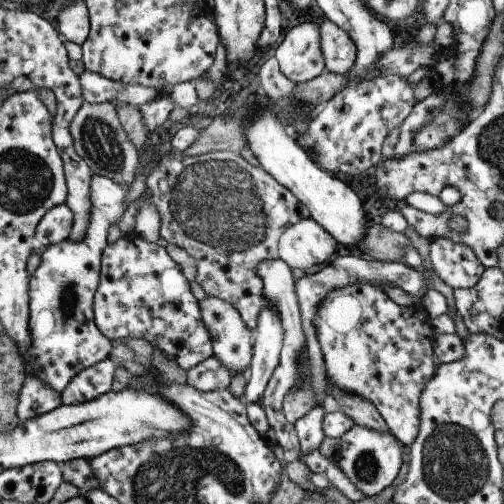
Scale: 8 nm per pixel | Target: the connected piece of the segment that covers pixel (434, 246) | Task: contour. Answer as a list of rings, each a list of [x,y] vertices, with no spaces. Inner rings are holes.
[[[434,238],[430,240],[428,252],[434,272],[453,289],[473,288],[480,280],[484,270],[486,270],[482,262],[476,258],[476,254],[474,254],[474,250],[470,246],[452,242],[450,238]]]

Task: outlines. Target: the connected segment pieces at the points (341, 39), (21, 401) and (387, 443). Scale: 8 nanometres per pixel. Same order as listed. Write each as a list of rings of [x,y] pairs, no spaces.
[[[327,19],[320,26],[320,37],[325,71],[348,74],[357,61],[357,48],[352,38]]]
[[[26,373],[24,385],[18,396],[18,404],[16,404],[16,416],[20,422],[27,422],[30,418],[47,414],[61,405],[62,400],[56,390],[46,386],[36,376]]]
[[[354,425],[340,438],[334,461],[362,494],[371,497],[392,485],[402,468],[402,453],[401,443],[390,432]]]

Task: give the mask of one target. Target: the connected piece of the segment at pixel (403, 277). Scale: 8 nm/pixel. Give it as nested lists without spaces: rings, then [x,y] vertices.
[[[348,254],[348,256],[336,255],[328,266],[320,270],[320,272],[298,278],[295,282],[295,288],[299,301],[301,320],[303,321],[303,332],[305,333],[304,336],[307,344],[306,358],[310,364],[308,371],[312,374],[312,384],[314,384],[314,392],[316,392],[316,398],[318,398],[318,400],[324,398],[324,390],[326,390],[326,382],[324,382],[324,380],[326,380],[327,374],[324,356],[322,356],[320,342],[318,342],[318,336],[316,336],[316,328],[314,328],[314,320],[312,320],[312,318],[314,318],[314,314],[318,312],[318,306],[320,306],[322,298],[327,298],[332,290],[350,286],[350,284],[354,284],[354,282],[362,282],[362,280],[372,282],[372,284],[376,284],[380,289],[382,288],[382,282],[384,282],[386,286],[396,286],[414,298],[422,297],[427,289],[431,287],[428,281],[428,275],[424,270],[415,270],[402,261],[378,261],[365,258],[364,256],[360,258],[360,256],[353,256],[352,254]]]

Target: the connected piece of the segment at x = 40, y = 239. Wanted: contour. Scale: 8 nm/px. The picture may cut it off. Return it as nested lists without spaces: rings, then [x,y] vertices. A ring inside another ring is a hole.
[[[65,203],[54,206],[42,216],[36,228],[35,245],[48,248],[52,244],[67,240],[72,231],[73,221],[72,210]]]

